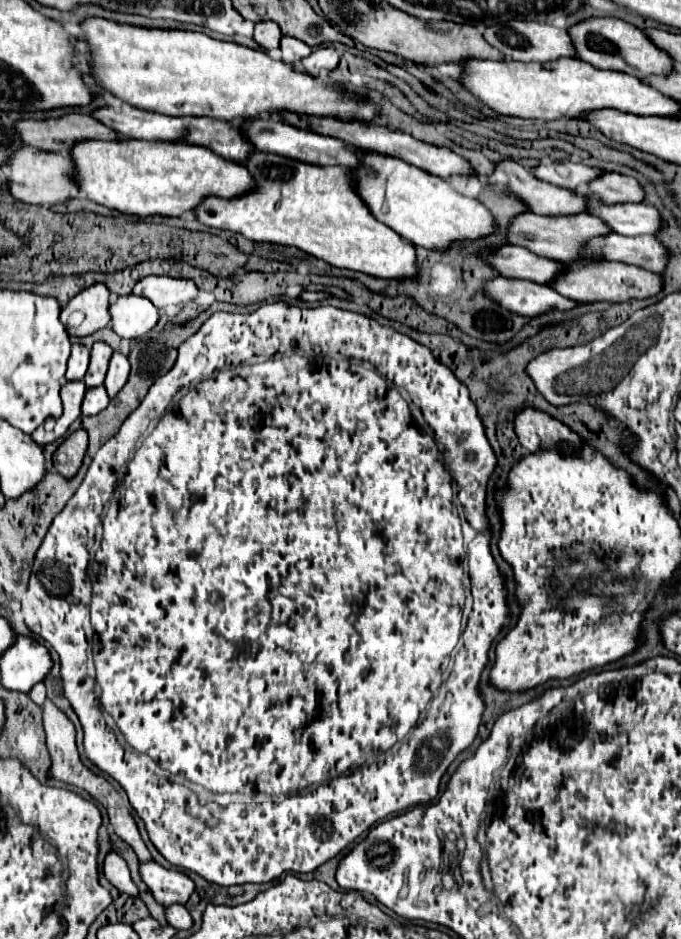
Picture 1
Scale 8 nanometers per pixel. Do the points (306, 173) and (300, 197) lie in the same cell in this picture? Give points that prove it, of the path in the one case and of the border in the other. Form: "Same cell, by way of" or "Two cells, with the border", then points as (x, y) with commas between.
Same cell, by way of (299, 184)

